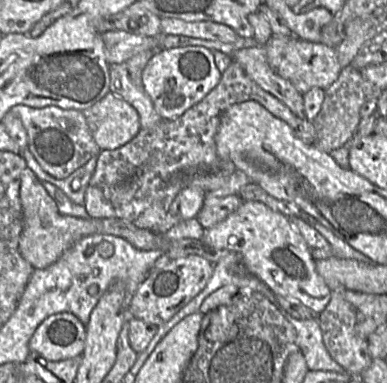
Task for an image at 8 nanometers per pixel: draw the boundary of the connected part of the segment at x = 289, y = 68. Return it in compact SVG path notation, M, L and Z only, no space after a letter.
M294 35L274 36L265 48L270 68L289 81L302 95L314 87L326 90L337 80L342 69L336 48L301 40Z

